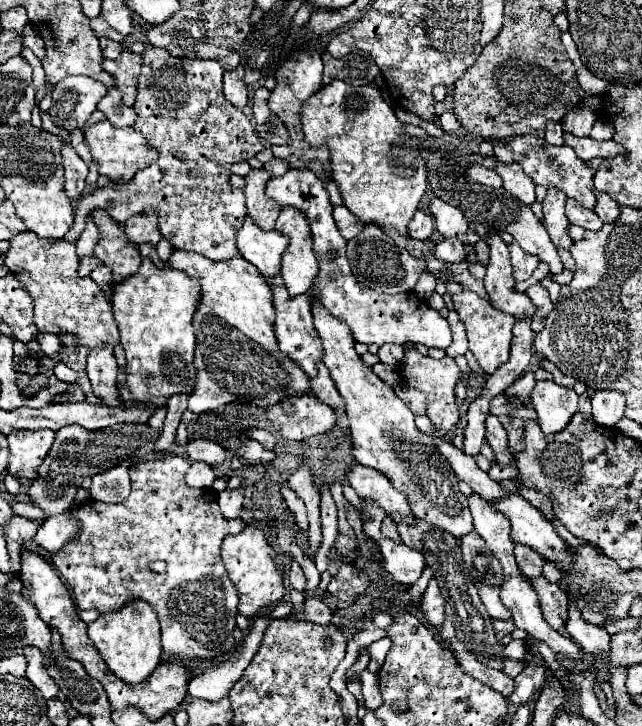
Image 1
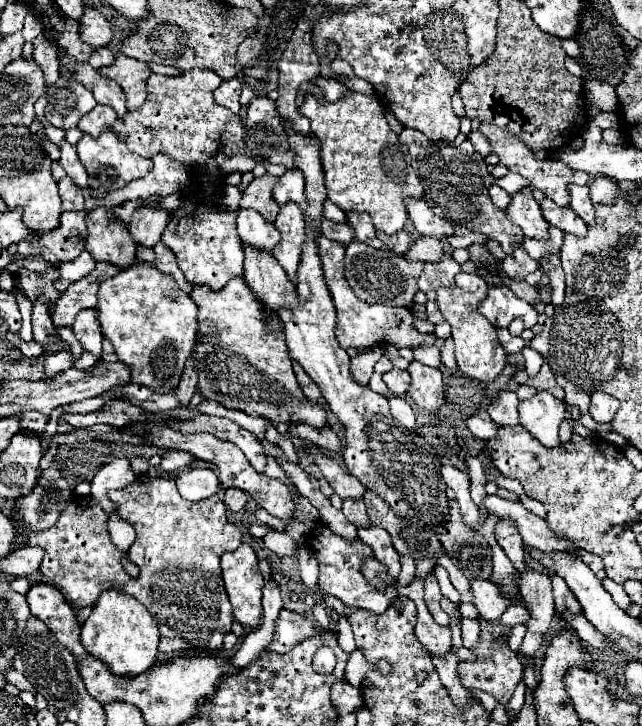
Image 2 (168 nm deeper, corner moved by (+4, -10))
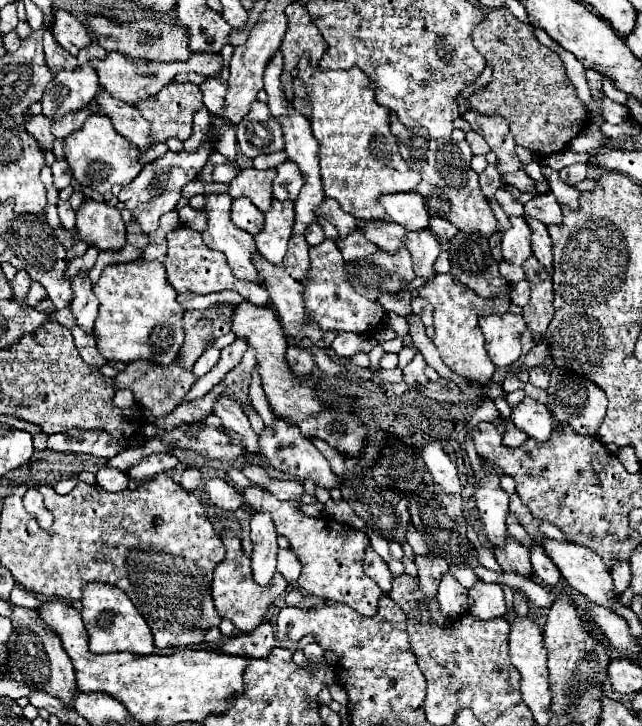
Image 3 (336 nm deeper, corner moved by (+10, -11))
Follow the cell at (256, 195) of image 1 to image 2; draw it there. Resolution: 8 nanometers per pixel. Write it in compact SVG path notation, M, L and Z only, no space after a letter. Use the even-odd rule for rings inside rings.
M264 174L260 178L254 178L248 188L242 192L242 200L240 200L240 208L254 208L258 210L264 218L268 218L268 222L274 222L280 206L278 202L272 198L272 188L278 182L276 176Z

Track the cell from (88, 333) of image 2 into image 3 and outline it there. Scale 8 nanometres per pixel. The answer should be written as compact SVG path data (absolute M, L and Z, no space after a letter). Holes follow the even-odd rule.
M87 273L76 275L76 279L72 281L72 291L74 291L74 299L70 303L70 309L74 313L76 325L84 333L92 333L98 315L98 299L94 295L93 285Z

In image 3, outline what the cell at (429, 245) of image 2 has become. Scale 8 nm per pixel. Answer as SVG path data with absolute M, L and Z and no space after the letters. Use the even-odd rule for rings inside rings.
M380 221L366 223L366 225L360 225L360 229L382 251L394 255L402 245L406 245L406 233L408 231L404 227L400 227L398 223L390 223L390 221L382 221L382 223L384 225L380 225Z

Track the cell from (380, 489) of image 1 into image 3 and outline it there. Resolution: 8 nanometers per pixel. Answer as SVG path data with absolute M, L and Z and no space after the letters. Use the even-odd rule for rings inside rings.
M276 421L274 427L266 427L264 433L260 435L260 455L264 457L266 465L268 467L274 467L274 469L280 469L284 473L290 473L298 479L314 479L314 483L326 491L334 489L334 487L340 487L342 485L342 479L338 475L332 473L330 469L330 463L326 461L326 457L312 445L310 439L306 439L298 427L292 427L292 425L286 425L284 421Z

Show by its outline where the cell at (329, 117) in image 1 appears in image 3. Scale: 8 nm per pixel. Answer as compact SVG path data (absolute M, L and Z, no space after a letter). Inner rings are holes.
M304 55L298 63L298 77L302 79L312 117L312 133L320 143L320 173L324 195L336 199L342 211L354 215L358 221L384 221L386 211L378 199L386 193L414 191L420 175L406 167L398 153L398 141L390 133L388 109L374 99L374 87L358 69L350 71L322 71L312 69Z

